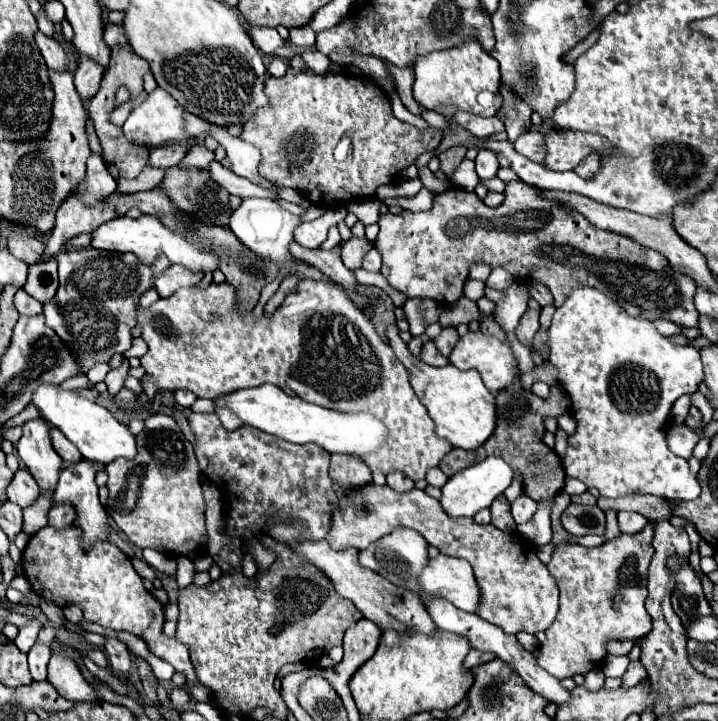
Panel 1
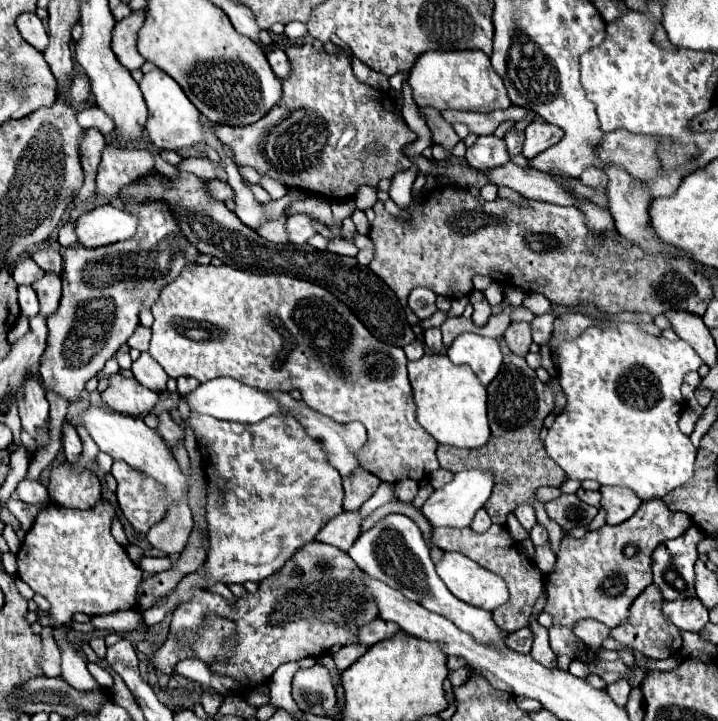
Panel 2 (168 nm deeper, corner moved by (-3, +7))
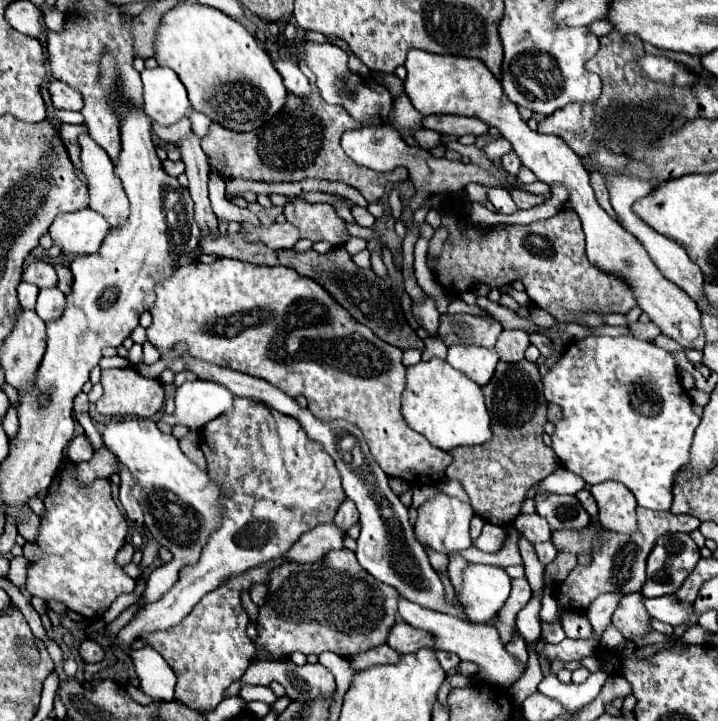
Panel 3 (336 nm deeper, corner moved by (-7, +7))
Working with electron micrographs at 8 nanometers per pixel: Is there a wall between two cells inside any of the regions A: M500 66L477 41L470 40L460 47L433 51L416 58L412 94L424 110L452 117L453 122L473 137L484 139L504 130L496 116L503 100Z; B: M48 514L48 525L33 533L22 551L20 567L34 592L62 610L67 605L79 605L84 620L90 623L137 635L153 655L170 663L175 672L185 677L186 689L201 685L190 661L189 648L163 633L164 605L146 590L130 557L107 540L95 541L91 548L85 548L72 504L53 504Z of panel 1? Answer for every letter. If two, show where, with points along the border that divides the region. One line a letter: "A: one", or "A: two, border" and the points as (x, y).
A: two, border (451, 116), (457, 111), (468, 111), (487, 117), (495, 116)
B: two, border (48, 524), (58, 529), (74, 524)

